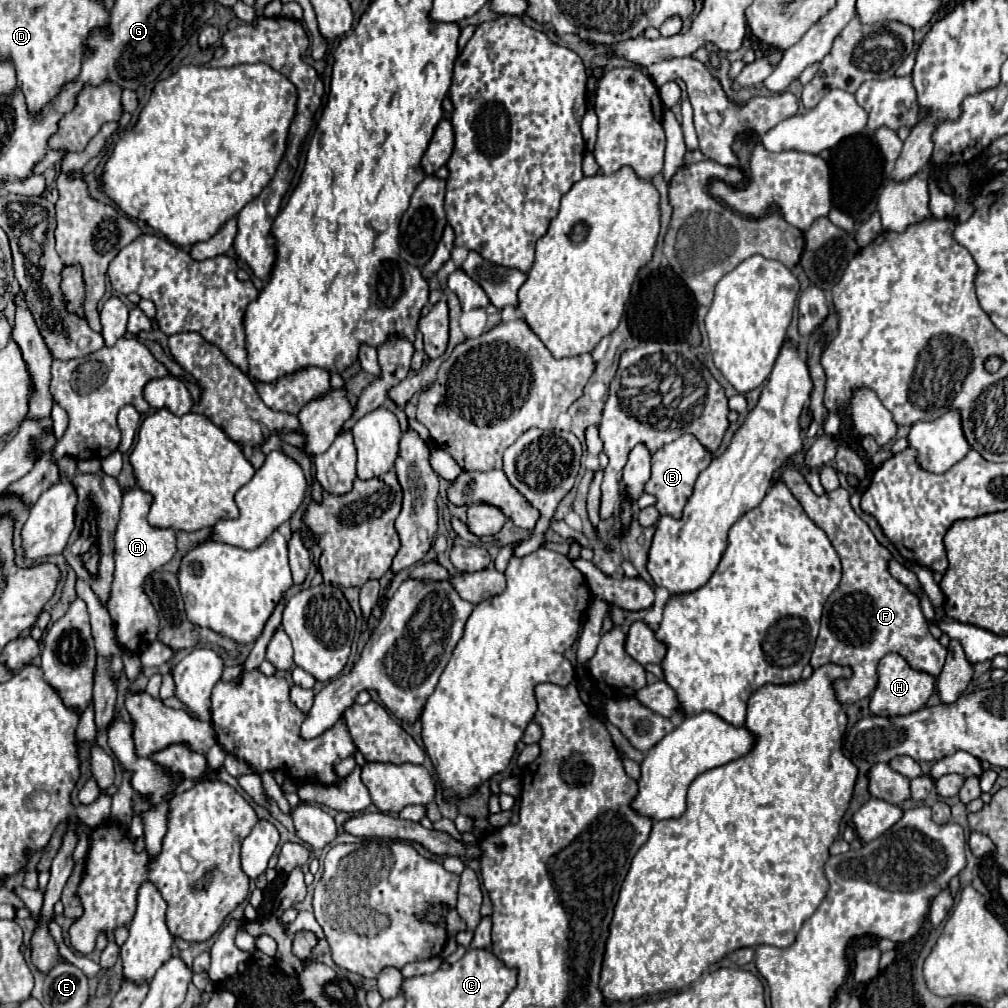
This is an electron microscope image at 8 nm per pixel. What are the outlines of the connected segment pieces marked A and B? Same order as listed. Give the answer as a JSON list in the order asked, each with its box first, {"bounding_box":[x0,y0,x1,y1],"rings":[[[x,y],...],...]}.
[{"bounding_box":[107,486,175,652],"rings":[[[139,486],[125,492],[121,518],[115,532],[115,572],[107,610],[113,618],[119,644],[131,652],[143,652],[149,642],[157,640],[157,614],[151,600],[141,590],[141,584],[153,570],[167,564],[175,554],[175,530],[151,526],[147,520],[151,500],[153,496],[149,492],[143,492]]]},{"bounding_box":[645,434,713,518],"rings":[[[683,434],[675,442],[659,448],[653,454],[653,458],[651,458],[651,480],[645,484],[645,492],[653,494],[657,498],[655,506],[661,514],[671,514],[675,518],[681,516],[681,510],[693,492],[693,484],[695,484],[697,476],[709,466],[711,458],[713,458],[713,454],[707,452],[697,442],[697,438],[691,434]]]}]

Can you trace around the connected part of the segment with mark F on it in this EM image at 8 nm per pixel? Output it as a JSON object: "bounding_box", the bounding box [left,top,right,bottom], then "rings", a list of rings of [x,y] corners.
{"bounding_box":[777,464,947,706],"rings":[[[787,464],[777,482],[783,482],[799,500],[807,516],[825,530],[843,564],[843,578],[823,606],[821,630],[811,656],[813,668],[827,662],[851,666],[853,676],[835,682],[837,700],[847,706],[867,698],[875,690],[879,678],[879,660],[889,652],[899,652],[915,670],[939,676],[945,664],[947,648],[929,632],[919,596],[891,576],[889,562],[893,556],[877,542],[869,526],[853,512],[849,492],[845,488],[837,488],[817,496],[795,464]]]}

